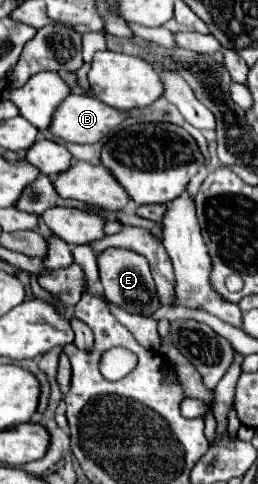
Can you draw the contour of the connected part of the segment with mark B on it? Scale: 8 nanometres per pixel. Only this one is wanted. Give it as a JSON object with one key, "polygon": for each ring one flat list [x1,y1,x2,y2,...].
{"polygon":[[69,95,53,113,47,131,69,143,95,143,117,127,127,115,97,97]]}

